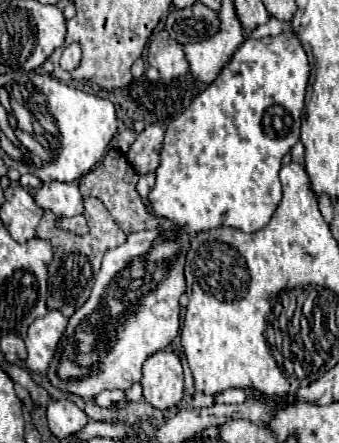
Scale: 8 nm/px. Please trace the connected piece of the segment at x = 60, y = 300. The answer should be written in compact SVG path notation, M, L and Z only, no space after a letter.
M87 197L85 199L85 219L89 223L89 235L79 237L71 231L65 231L57 227L57 215L51 211L45 211L39 227L37 227L37 237L49 241L53 245L53 261L49 265L49 297L47 297L47 309L57 309L65 317L71 317L87 299L93 287L93 277L95 277L95 267L101 263L103 253L111 247L123 245L127 235L115 225L113 217L109 215L107 207L103 201L97 197Z

